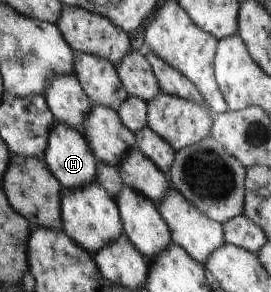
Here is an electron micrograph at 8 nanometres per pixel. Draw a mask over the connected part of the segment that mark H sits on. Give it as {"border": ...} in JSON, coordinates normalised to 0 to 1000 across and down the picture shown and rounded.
{"border":[[[199,408],[159,551],[229,630],[232,654],[351,623],[358,545],[295,442],[251,435],[210,408]]]}

